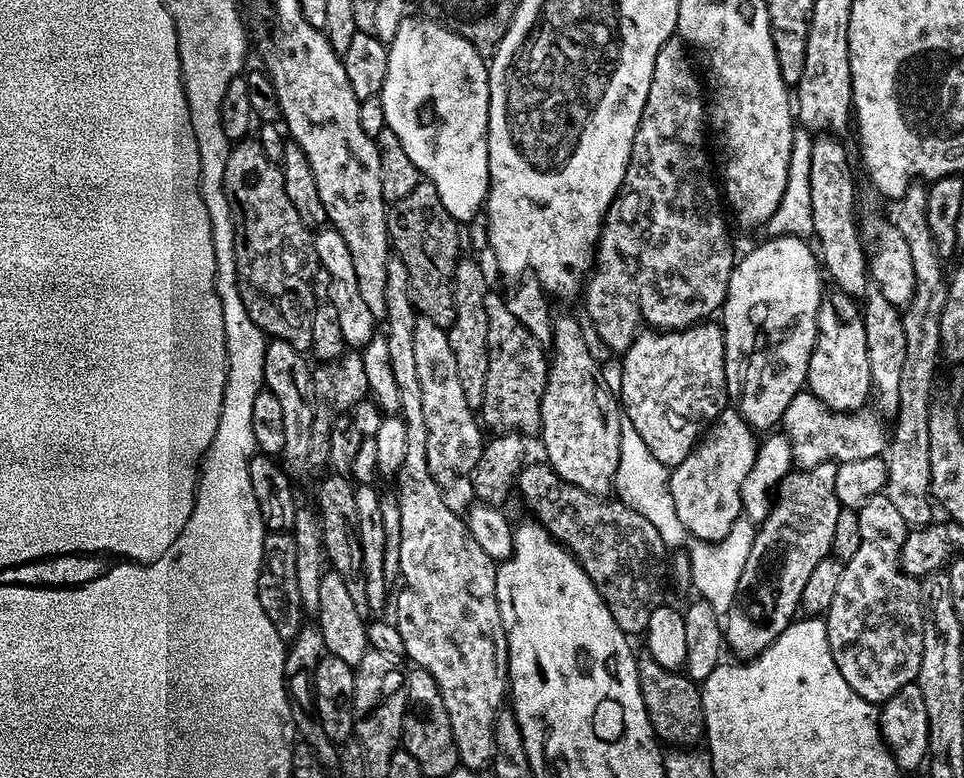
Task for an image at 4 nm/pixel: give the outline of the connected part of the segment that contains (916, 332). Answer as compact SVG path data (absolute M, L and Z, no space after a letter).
M923 183L911 184L906 190L906 194L900 196L895 205L896 217L894 223L896 229L906 238L906 246L910 246L910 259L914 262L914 278L916 279L916 289L909 304L902 308L902 331L906 333L906 358L902 365L902 386L898 393L900 399L900 410L896 413L894 420L900 423L900 428L924 428L928 421L928 409L933 403L932 382L936 376L936 363L941 363L942 353L940 343L942 342L942 310L946 306L948 297L948 280L946 272L944 276L945 261L936 252L934 237L930 235L930 222L926 222L926 198L928 189Z

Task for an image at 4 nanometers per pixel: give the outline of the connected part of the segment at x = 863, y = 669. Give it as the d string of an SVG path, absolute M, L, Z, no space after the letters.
M879 492L867 499L858 510L861 545L852 559L843 563L842 575L832 597L832 604L824 614L827 641L835 665L847 685L859 697L874 705L887 702L908 684L915 683L922 660L924 620L920 616L920 583L917 577L900 570L901 548L908 537L910 526L895 509L894 502Z

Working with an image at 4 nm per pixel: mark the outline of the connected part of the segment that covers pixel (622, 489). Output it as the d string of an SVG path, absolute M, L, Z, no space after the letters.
M621 415L620 418L620 461L616 471L614 492L623 503L638 510L642 518L646 518L662 534L665 544L675 546L686 540L686 533L682 522L678 522L678 510L674 510L672 491L668 489L670 472L667 467L654 458L649 446L642 440L630 418Z

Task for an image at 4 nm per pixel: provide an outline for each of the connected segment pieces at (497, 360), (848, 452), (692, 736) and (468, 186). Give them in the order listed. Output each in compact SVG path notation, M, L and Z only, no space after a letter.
M488 294L485 306L489 322L489 370L486 372L485 397L478 411L483 427L493 428L491 431L496 434L519 433L524 438L535 437L540 431L542 394L550 363L545 345L540 344L514 314L510 314L503 295Z
M802 390L798 394L794 394L794 398L790 398L790 406L786 406L786 414L784 415L784 419L782 421L782 435L785 436L786 439L790 442L790 450L792 451L792 462L793 465L797 469L803 469L803 468L812 468L814 466L818 466L819 463L830 463L832 461L835 461L836 464L842 464L846 462L855 462L859 459L868 459L868 458L874 458L879 457L881 453L885 451L888 447L888 441L890 439L889 433L886 431L884 432L884 424L885 421L881 419L879 415L875 411L872 410L861 410L858 412L835 412L834 410L830 410L822 403L821 400L816 397L813 392L809 392L807 390Z
M647 654L637 655L636 669L638 690L642 694L642 702L646 706L646 714L650 718L650 726L656 732L657 741L665 745L672 744L668 746L695 745L695 740L704 736L704 711L697 681L683 671L658 666L658 662L654 662L654 658Z
M412 14L405 15L404 21L398 26L398 34L394 34L391 44L387 45L389 65L386 67L385 84L382 86L379 97L385 111L386 126L398 134L398 142L402 142L402 150L410 157L410 162L418 166L421 177L429 180L438 190L438 198L442 198L442 206L458 222L472 220L481 215L488 198L488 103L490 102L490 86L488 85L488 64L485 57L472 45L469 40L462 38L457 32L450 31L439 22L431 19L415 20Z

